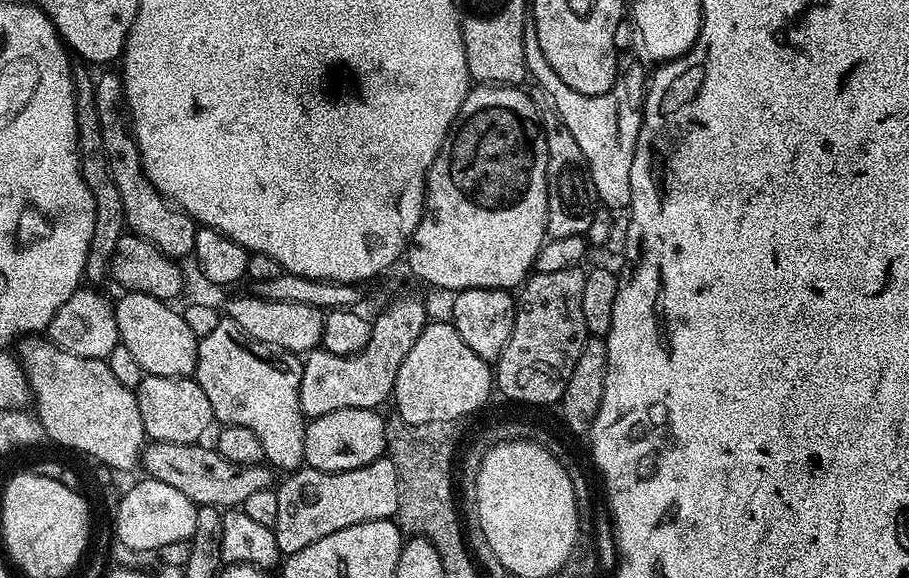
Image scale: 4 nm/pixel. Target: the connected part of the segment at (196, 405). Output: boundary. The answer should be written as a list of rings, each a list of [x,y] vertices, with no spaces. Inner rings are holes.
[[[146,374],[134,391],[138,410],[142,414],[144,434],[149,441],[195,444],[205,439],[204,431],[214,424],[210,398],[206,398],[206,390],[202,390],[202,386],[195,378],[187,376],[166,378]]]

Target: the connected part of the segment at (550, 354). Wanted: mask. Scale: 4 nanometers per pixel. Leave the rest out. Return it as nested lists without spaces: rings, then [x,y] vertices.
[[[583,267],[568,270],[554,270],[554,274],[536,272],[529,275],[518,292],[514,330],[510,342],[502,350],[500,359],[494,364],[494,384],[508,400],[517,400],[520,404],[559,405],[564,397],[570,374],[582,354],[582,346],[589,340],[586,322],[582,318],[582,286],[586,272]]]

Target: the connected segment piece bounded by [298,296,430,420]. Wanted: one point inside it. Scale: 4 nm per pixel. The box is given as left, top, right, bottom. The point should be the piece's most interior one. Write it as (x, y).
(330, 382)

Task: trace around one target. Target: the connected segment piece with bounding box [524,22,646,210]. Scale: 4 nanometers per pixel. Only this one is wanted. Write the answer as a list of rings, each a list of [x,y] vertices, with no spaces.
[[[529,22],[524,25],[524,49],[526,50],[526,66],[528,76],[536,79],[548,91],[553,100],[554,111],[560,115],[560,121],[574,134],[582,154],[586,154],[586,162],[590,170],[590,178],[594,178],[596,199],[609,210],[627,209],[632,202],[630,190],[630,166],[634,166],[634,150],[640,133],[640,123],[644,117],[644,98],[646,95],[646,72],[638,65],[632,64],[619,73],[614,87],[606,94],[587,96],[578,94],[578,90],[570,90],[558,74],[554,74],[554,66],[546,62],[546,54],[542,54],[542,46],[538,46],[538,30]]]

